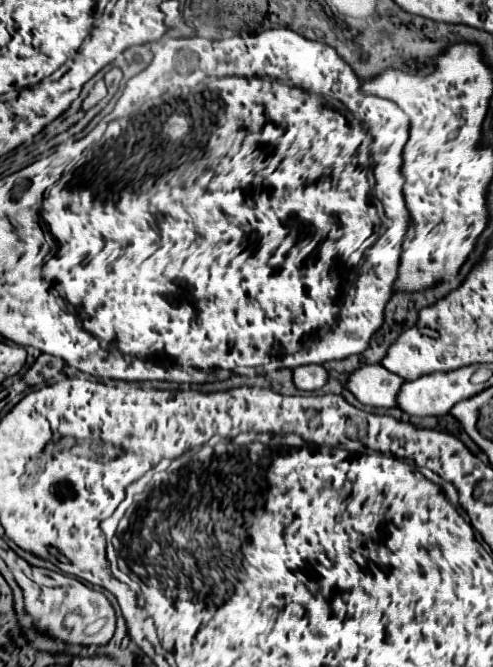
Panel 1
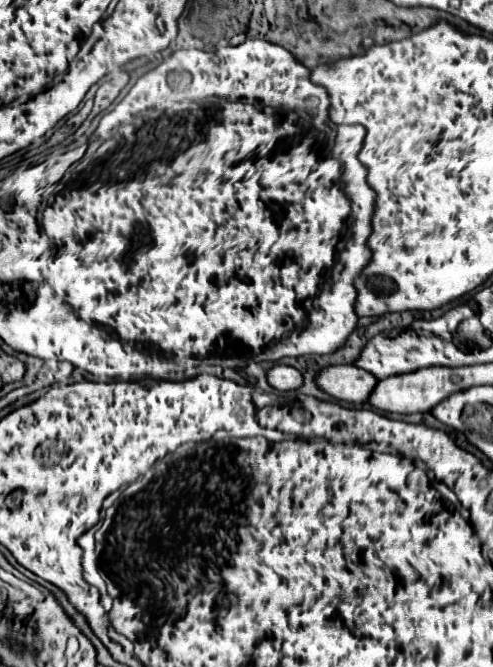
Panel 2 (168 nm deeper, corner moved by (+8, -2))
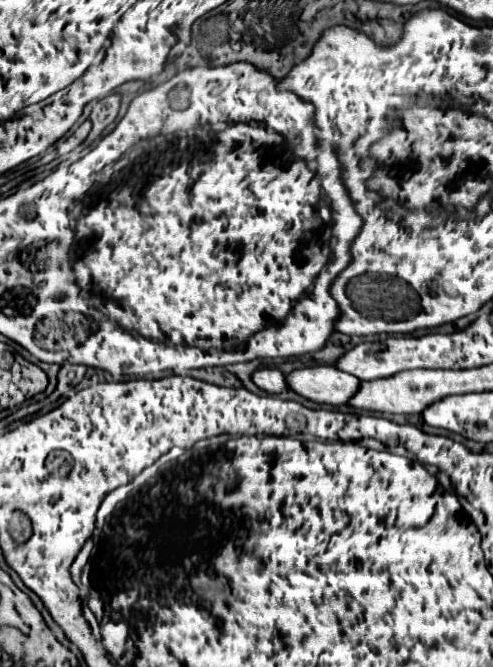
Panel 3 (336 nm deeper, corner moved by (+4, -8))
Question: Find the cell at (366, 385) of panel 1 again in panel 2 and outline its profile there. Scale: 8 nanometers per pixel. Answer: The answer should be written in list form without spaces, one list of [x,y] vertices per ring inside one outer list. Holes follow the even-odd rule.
[[[333,365],[325,367],[317,373],[315,383],[327,395],[349,401],[349,403],[365,403],[377,383],[377,379],[355,365]]]

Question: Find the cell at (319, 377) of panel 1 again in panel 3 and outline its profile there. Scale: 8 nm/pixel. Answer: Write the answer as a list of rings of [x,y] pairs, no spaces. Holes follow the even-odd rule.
[[[259,369],[253,373],[253,381],[259,389],[267,393],[283,393],[287,391],[287,379],[279,369]]]

